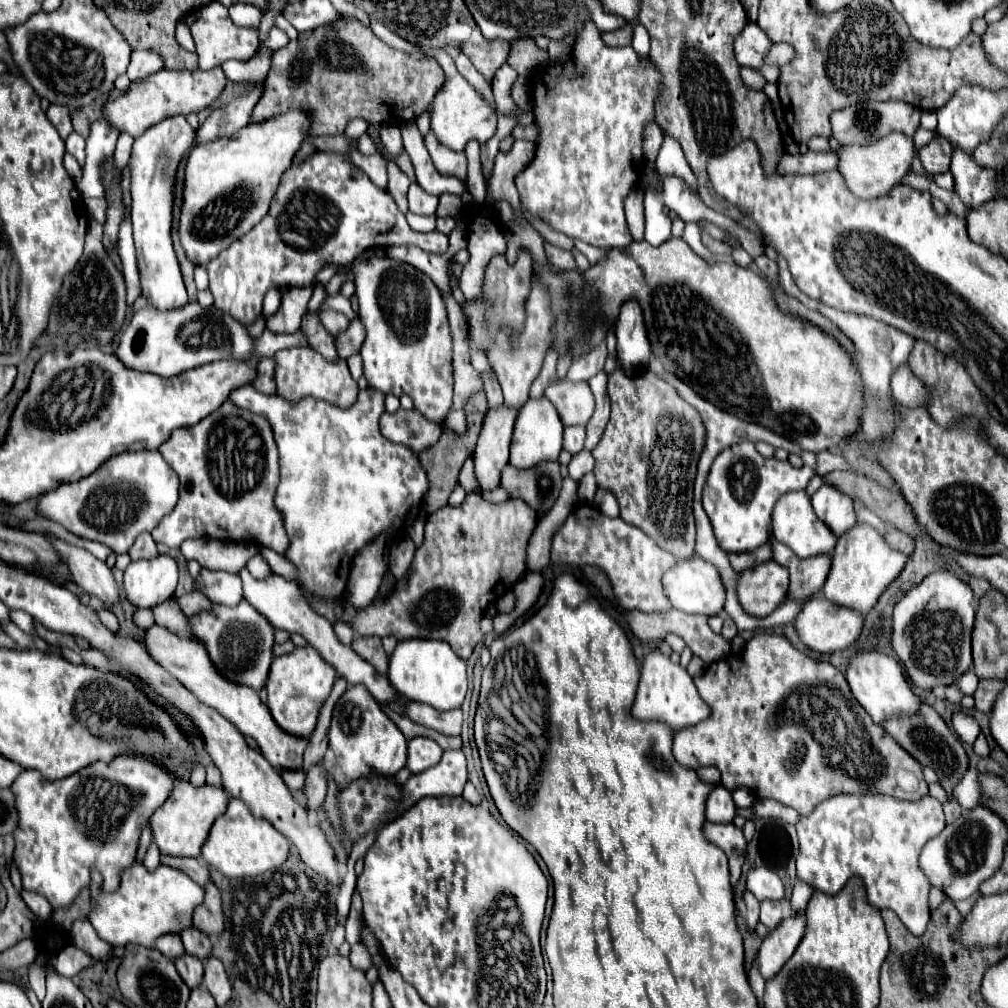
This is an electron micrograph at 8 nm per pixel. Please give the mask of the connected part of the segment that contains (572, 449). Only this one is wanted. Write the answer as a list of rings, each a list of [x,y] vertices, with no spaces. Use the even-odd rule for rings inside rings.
[[[565,427],[563,431],[563,449],[571,455],[579,453],[583,449],[585,441],[585,427]]]

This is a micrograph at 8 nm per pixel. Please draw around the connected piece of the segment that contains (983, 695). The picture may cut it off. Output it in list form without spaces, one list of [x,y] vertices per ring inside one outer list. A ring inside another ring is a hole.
[[[981,679],[979,687],[975,691],[975,709],[981,713],[989,713],[993,707],[995,697],[1001,693],[1005,681],[997,681],[997,679]]]

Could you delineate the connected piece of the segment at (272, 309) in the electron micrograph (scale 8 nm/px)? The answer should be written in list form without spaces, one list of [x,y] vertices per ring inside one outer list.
[[[271,289],[267,295],[265,295],[265,303],[263,303],[262,316],[271,317],[273,313],[277,313],[279,305],[281,305],[281,289]]]

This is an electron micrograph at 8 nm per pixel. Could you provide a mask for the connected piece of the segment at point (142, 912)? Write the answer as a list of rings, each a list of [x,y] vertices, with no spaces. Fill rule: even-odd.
[[[135,863],[121,871],[119,889],[105,893],[101,889],[101,875],[97,869],[91,873],[91,913],[87,921],[95,927],[97,935],[109,945],[137,943],[153,947],[155,939],[165,933],[181,933],[191,925],[191,915],[197,905],[203,903],[203,889],[185,873],[159,865],[155,871],[147,871],[143,863]]]

